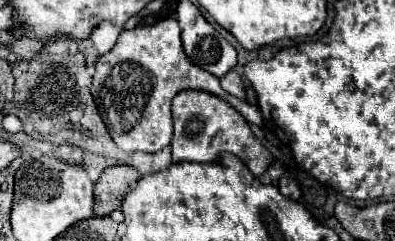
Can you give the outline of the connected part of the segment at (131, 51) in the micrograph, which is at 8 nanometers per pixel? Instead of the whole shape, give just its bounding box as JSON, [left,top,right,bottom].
[90,19,262,153]

